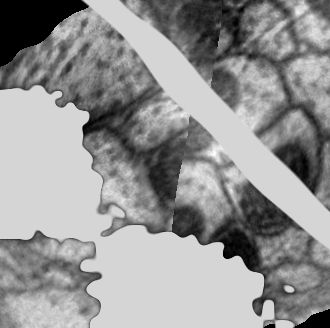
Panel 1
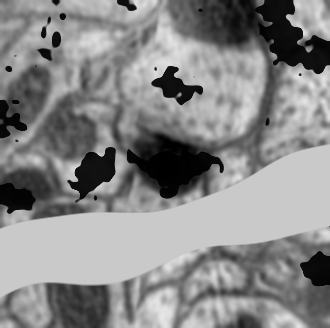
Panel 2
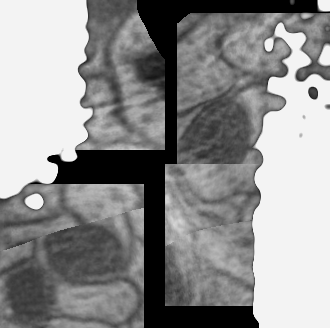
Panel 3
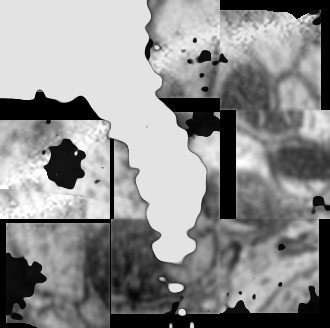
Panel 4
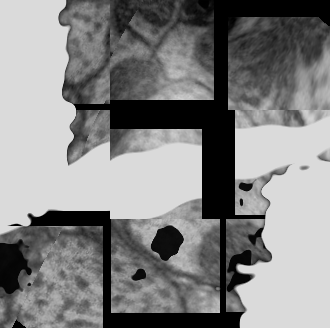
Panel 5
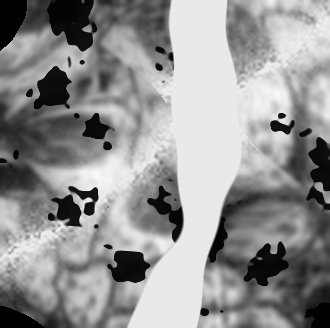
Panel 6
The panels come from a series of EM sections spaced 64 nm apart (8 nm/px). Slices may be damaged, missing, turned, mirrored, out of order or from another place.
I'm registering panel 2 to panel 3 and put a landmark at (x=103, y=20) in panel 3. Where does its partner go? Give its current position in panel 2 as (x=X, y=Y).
(x=300, y=299)

